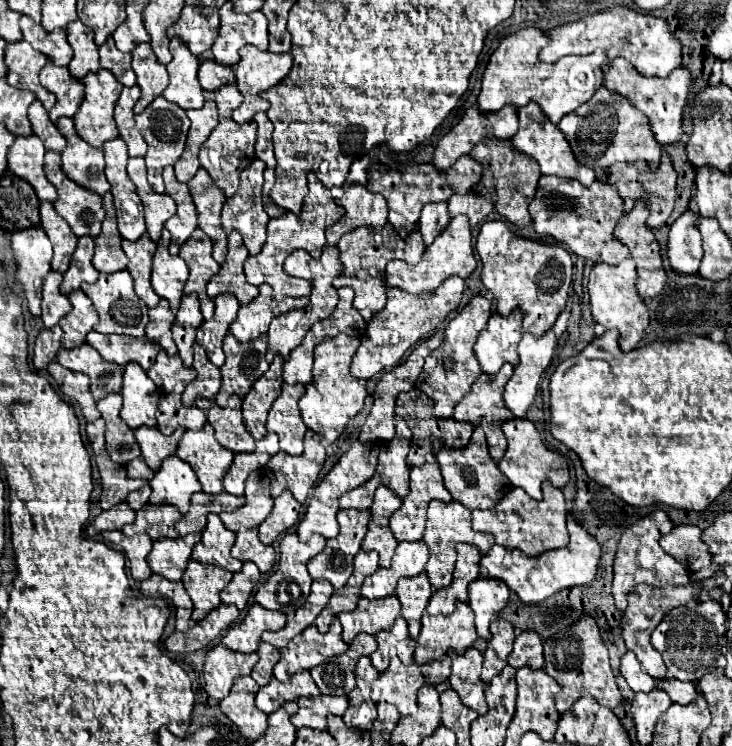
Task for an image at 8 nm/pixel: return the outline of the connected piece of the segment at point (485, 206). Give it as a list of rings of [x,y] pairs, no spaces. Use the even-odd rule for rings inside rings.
[[[467,192],[467,194],[455,194],[449,200],[449,218],[457,216],[457,214],[465,214],[471,222],[471,226],[481,224],[493,210],[491,200],[485,200],[481,196],[477,196],[475,192]]]

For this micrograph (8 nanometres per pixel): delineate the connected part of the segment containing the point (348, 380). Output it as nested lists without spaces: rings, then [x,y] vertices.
[[[339,334],[339,336],[323,340],[321,344],[315,346],[313,384],[307,386],[305,396],[299,400],[299,410],[303,416],[303,424],[307,424],[309,430],[319,432],[323,436],[323,440],[321,440],[323,446],[333,444],[341,436],[347,422],[355,414],[359,414],[363,408],[363,402],[367,396],[365,384],[349,374],[349,364],[351,364],[351,358],[355,356],[359,344],[361,344],[359,338]]]

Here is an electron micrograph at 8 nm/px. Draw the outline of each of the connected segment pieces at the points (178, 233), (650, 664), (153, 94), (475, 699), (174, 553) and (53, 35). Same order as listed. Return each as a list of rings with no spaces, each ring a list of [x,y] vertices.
[[[167,166],[163,170],[163,180],[165,180],[165,186],[167,186],[167,194],[171,194],[173,200],[177,202],[175,216],[165,222],[165,228],[171,232],[169,252],[177,254],[179,248],[181,248],[181,244],[197,228],[197,210],[195,210],[195,204],[191,200],[187,184],[177,182],[177,178],[173,174],[173,166]]]
[[[639,584],[637,588],[633,588],[627,596],[627,608],[623,612],[623,618],[621,618],[621,636],[625,640],[625,646],[627,650],[631,650],[637,660],[641,662],[641,668],[643,672],[647,672],[649,676],[653,676],[655,680],[661,680],[665,678],[667,674],[667,668],[663,664],[663,658],[659,656],[659,652],[651,646],[649,638],[651,638],[651,632],[655,630],[655,626],[659,624],[659,620],[663,620],[663,616],[677,608],[677,606],[685,606],[689,604],[691,600],[699,598],[703,586],[701,584],[687,584],[687,586],[677,586],[677,588],[653,588],[653,586],[647,586],[647,584]]]
[[[151,54],[145,60],[133,60],[133,72],[137,76],[137,86],[141,88],[141,98],[135,104],[135,114],[143,112],[157,96],[163,94],[163,90],[169,84],[169,76],[163,64],[157,62],[157,58]]]
[[[467,648],[463,654],[451,652],[451,649],[447,653],[453,658],[453,672],[449,676],[451,688],[459,694],[465,706],[469,706],[477,714],[487,714],[483,682],[479,678],[483,654],[475,648]]]
[[[189,534],[185,538],[153,542],[153,550],[147,556],[149,568],[155,574],[165,576],[167,580],[179,582],[183,578],[189,558],[191,558],[191,550],[193,550],[195,542],[199,542],[199,540],[201,540],[201,534]]]
[[[21,16],[21,32],[23,40],[33,44],[39,52],[49,56],[49,60],[57,66],[67,66],[71,62],[71,46],[67,42],[65,30],[45,32],[39,24],[35,24],[29,16]]]

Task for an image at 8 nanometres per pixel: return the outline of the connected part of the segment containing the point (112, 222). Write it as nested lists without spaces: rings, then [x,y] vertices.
[[[107,192],[103,196],[103,208],[105,208],[105,220],[101,234],[95,238],[95,254],[93,254],[93,266],[101,274],[111,274],[127,268],[127,256],[121,250],[121,234],[117,230],[117,218],[113,208],[113,196]]]

